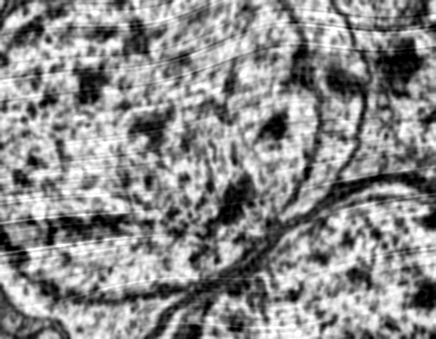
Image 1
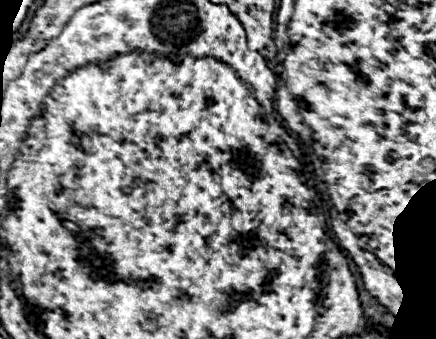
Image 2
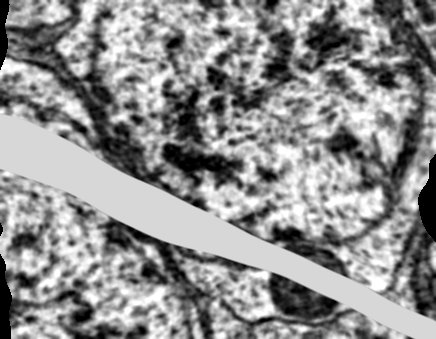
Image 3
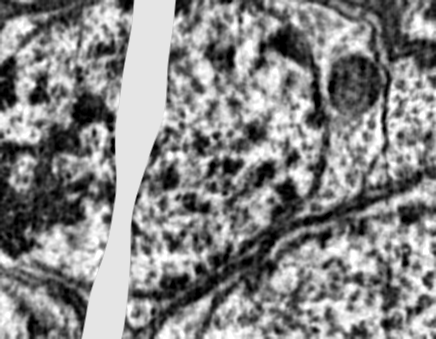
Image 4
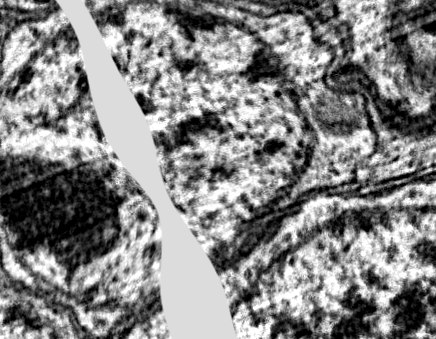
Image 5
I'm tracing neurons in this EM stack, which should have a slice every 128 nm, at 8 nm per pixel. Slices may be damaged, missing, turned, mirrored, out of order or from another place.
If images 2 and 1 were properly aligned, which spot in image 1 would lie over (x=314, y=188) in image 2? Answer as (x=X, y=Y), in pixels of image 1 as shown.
(x=226, y=270)

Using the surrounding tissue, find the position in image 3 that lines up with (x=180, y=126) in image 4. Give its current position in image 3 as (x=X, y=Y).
(x=268, y=87)

